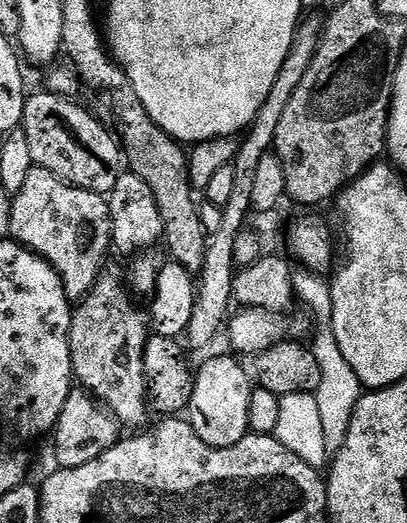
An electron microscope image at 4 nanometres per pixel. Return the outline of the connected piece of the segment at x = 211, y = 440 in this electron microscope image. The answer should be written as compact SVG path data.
M215 356L207 360L194 373L194 384L189 405L189 423L210 448L228 448L237 446L249 434L249 402L253 391L253 380L247 372L234 360L236 357Z

